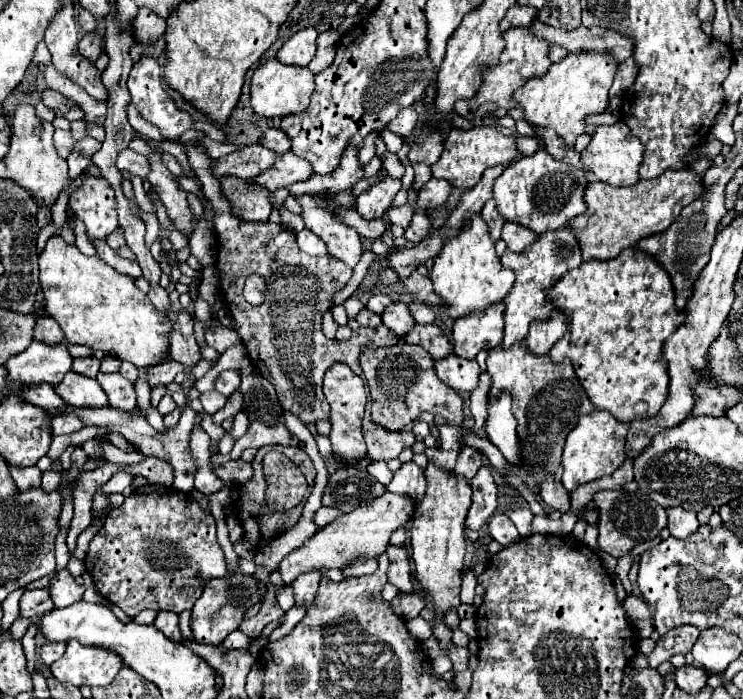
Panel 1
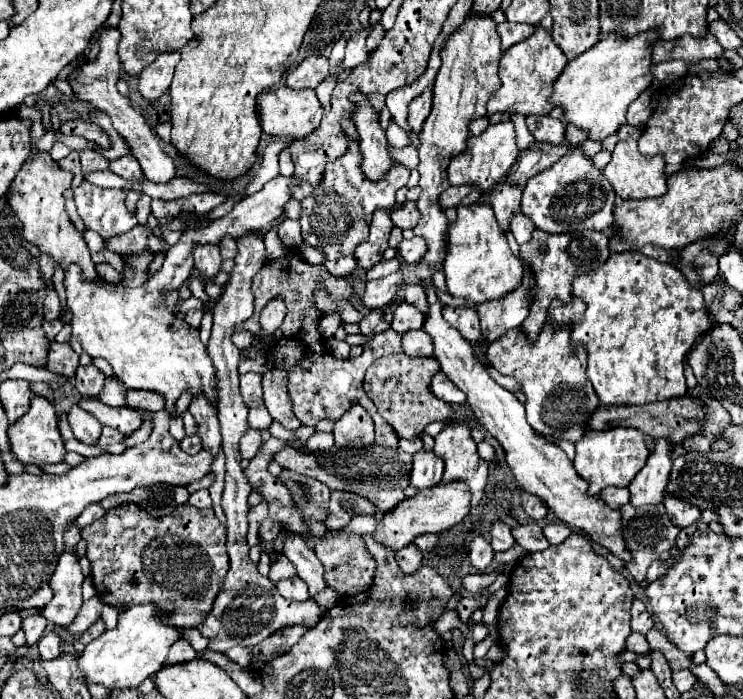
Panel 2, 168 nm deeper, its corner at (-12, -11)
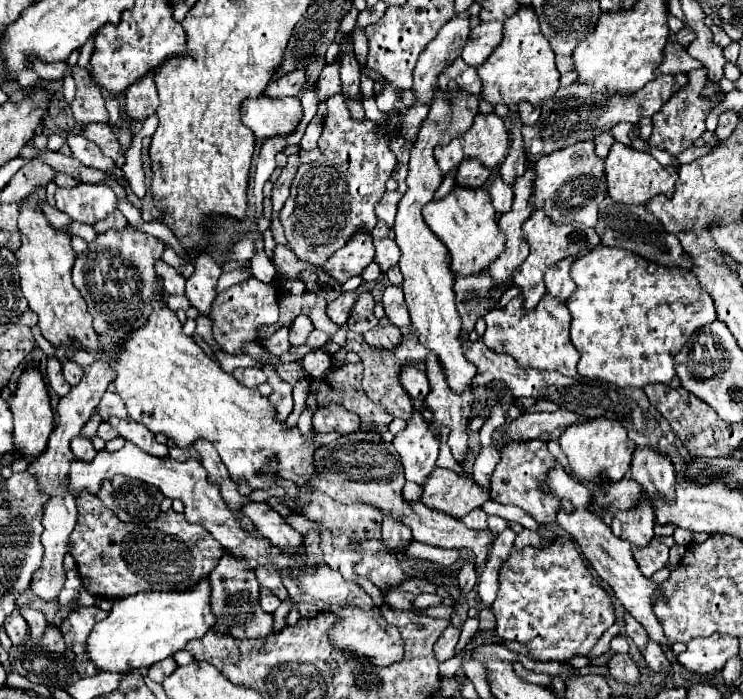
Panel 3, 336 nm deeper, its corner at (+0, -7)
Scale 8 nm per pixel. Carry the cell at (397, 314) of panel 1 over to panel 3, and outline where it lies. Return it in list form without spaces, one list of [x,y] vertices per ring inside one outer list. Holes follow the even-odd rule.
[[[390,285],[390,287],[384,291],[382,305],[384,305],[386,317],[390,319],[392,325],[396,325],[396,327],[408,327],[408,325],[410,325],[408,307],[406,307],[404,293],[402,293],[400,287],[392,287],[392,285]]]

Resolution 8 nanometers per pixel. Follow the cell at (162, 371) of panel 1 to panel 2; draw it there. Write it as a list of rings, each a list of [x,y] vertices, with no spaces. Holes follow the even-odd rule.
[[[126,391],[126,405],[136,411],[162,411],[164,401],[150,391]]]

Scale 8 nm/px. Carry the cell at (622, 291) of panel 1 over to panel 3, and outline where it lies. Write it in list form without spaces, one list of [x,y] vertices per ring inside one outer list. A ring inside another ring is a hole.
[[[596,247],[596,251],[590,251],[586,253],[584,257],[578,257],[572,267],[570,267],[570,277],[572,281],[578,285],[576,293],[566,301],[566,307],[572,315],[572,325],[570,325],[570,339],[574,343],[574,347],[578,349],[580,353],[580,361],[578,361],[578,373],[586,379],[600,379],[600,381],[606,381],[606,383],[612,383],[612,385],[618,385],[618,387],[646,387],[648,383],[670,383],[672,377],[676,375],[674,371],[674,355],[676,351],[680,351],[680,347],[684,347],[684,343],[692,337],[692,333],[702,327],[702,325],[708,325],[716,319],[716,311],[714,311],[714,303],[712,303],[712,297],[700,287],[698,279],[692,275],[692,273],[686,273],[682,269],[670,269],[670,267],[664,267],[664,265],[656,265],[656,263],[650,263],[630,251],[624,251],[624,249],[616,249],[616,247]]]

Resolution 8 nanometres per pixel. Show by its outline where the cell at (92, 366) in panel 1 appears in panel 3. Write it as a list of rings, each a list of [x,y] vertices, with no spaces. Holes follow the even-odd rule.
[[[74,361],[64,363],[62,371],[64,371],[64,379],[66,379],[72,387],[74,387],[76,383],[80,383],[80,379],[82,379],[82,375],[84,375],[84,369],[82,369],[78,363],[74,363]]]

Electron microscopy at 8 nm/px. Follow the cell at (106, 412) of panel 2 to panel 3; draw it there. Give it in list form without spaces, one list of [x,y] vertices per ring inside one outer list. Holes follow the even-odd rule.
[[[110,417],[108,423],[130,443],[138,445],[142,451],[150,453],[150,455],[158,455],[158,457],[166,457],[168,455],[168,447],[156,443],[154,433],[148,431],[142,423],[136,423],[134,419],[118,419],[118,417]]]

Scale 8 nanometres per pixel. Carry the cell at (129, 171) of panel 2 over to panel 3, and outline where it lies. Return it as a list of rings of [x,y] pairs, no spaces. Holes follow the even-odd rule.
[[[70,135],[68,145],[70,145],[74,157],[78,161],[82,161],[86,167],[94,167],[94,169],[102,169],[102,171],[116,167],[116,163],[112,163],[112,159],[102,155],[102,151],[98,149],[96,143],[92,143],[80,135]]]

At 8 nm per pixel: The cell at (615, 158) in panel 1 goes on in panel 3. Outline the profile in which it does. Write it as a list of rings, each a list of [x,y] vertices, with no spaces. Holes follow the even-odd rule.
[[[614,143],[614,147],[608,151],[604,159],[604,171],[608,181],[608,195],[618,203],[628,205],[644,205],[648,199],[660,193],[670,197],[674,193],[674,183],[678,179],[676,167],[662,167],[650,153],[636,151],[624,143]]]

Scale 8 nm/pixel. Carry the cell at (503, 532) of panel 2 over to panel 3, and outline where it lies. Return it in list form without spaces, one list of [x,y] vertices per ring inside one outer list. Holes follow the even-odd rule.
[[[478,507],[478,509],[474,509],[472,513],[468,513],[462,521],[464,521],[470,529],[476,529],[476,531],[486,531],[486,529],[488,529],[486,519],[488,519],[488,515],[486,515],[486,513]]]

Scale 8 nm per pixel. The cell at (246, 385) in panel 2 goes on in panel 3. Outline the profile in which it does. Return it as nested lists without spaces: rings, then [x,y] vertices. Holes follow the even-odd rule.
[[[236,369],[232,375],[236,377],[238,383],[242,383],[242,385],[246,385],[250,389],[254,389],[260,383],[266,381],[266,375],[262,373],[262,369]]]

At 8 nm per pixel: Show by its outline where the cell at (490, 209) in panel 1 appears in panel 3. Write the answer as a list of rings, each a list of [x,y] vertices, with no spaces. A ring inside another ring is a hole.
[[[520,123],[512,125],[510,153],[504,159],[504,163],[498,167],[498,179],[504,179],[504,183],[508,183],[510,187],[514,187],[516,179],[526,173],[526,153],[524,153],[524,141],[520,129],[522,129]]]

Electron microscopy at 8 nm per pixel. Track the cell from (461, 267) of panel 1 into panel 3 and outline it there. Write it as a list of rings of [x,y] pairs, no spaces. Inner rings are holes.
[[[454,187],[440,201],[432,201],[422,209],[422,217],[428,227],[438,235],[450,253],[450,271],[460,277],[486,273],[496,257],[504,251],[504,235],[498,231],[494,221],[494,207],[490,195],[482,189],[464,189]]]

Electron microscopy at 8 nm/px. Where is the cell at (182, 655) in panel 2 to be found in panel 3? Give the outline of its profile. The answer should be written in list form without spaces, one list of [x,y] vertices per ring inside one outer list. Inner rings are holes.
[[[174,657],[162,659],[160,663],[156,663],[156,665],[152,665],[152,667],[148,669],[148,677],[150,677],[152,681],[156,681],[156,683],[162,683],[164,677],[168,677],[176,667],[178,667],[178,665],[176,665]]]

